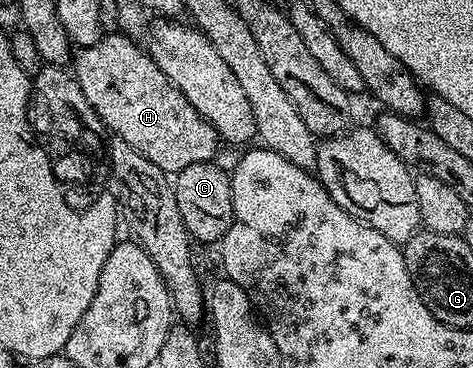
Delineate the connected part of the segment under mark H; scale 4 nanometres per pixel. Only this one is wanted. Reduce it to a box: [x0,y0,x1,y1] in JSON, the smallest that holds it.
[72,30,220,174]

